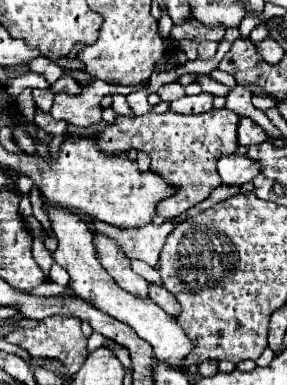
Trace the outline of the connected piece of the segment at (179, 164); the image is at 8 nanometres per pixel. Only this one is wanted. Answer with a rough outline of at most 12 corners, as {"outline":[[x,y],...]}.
{"outline":[[117,117],[95,135],[105,155],[151,155],[175,189],[157,201],[173,219],[219,185],[239,117]]}

